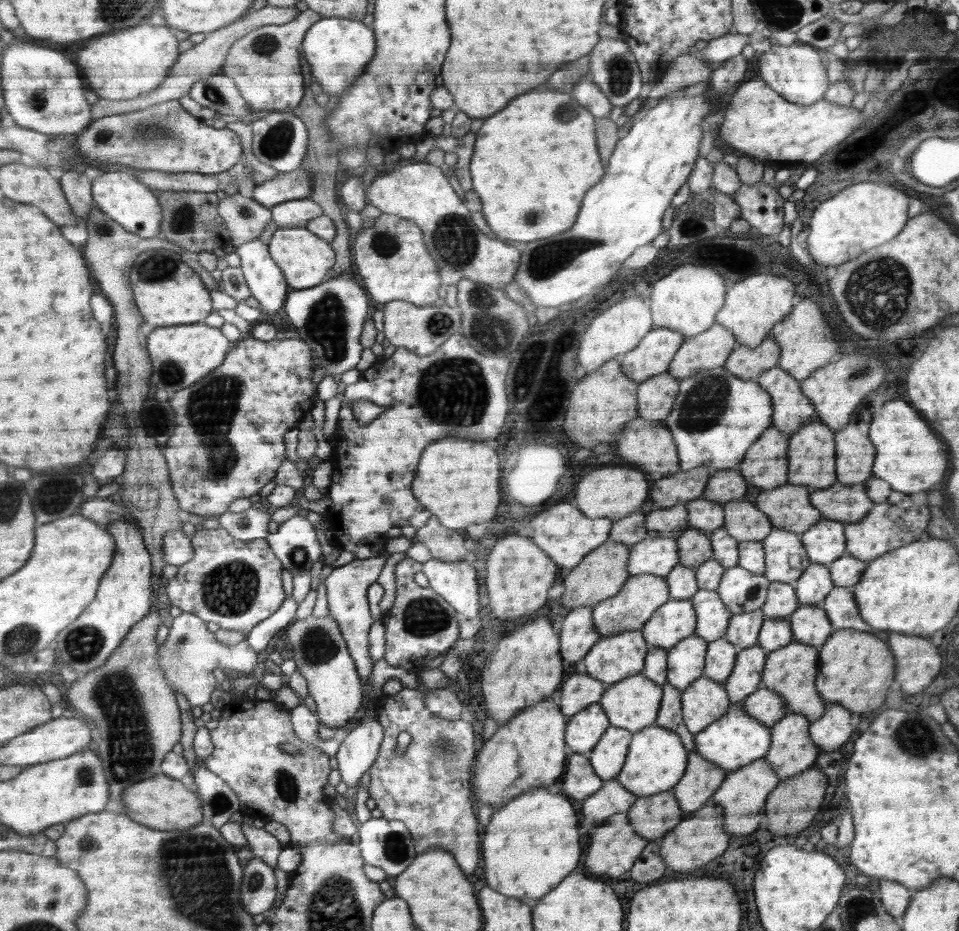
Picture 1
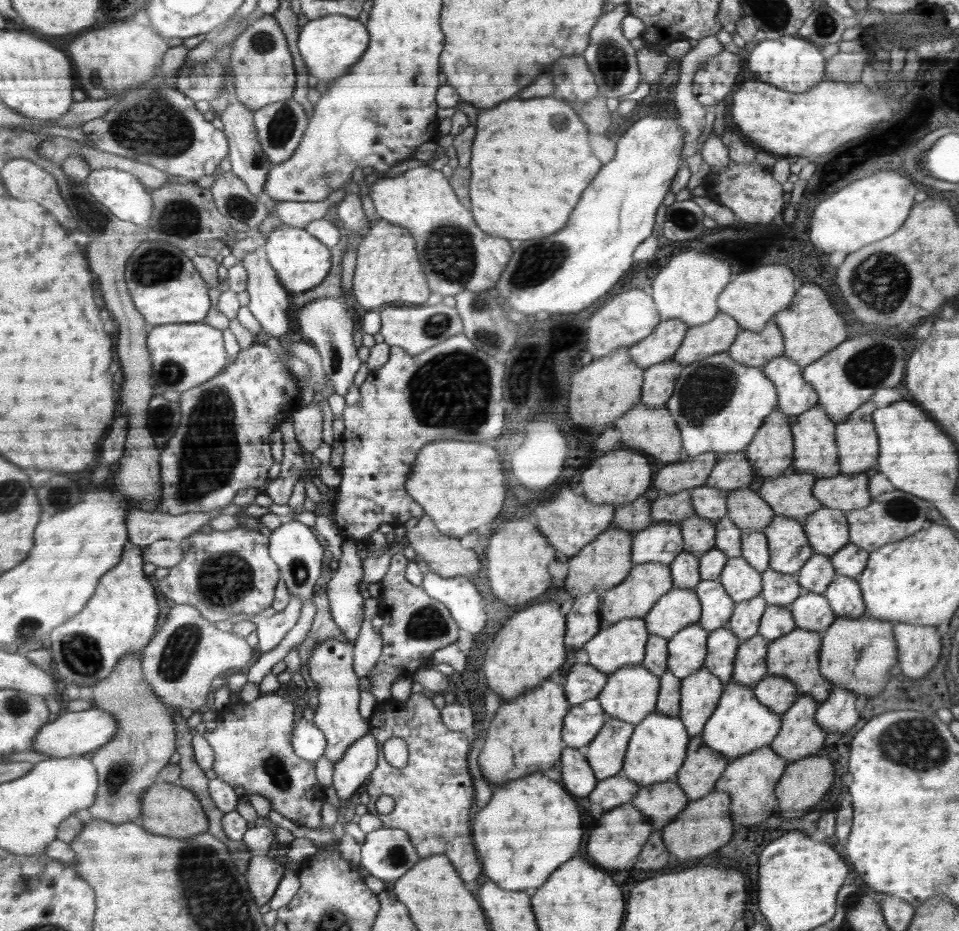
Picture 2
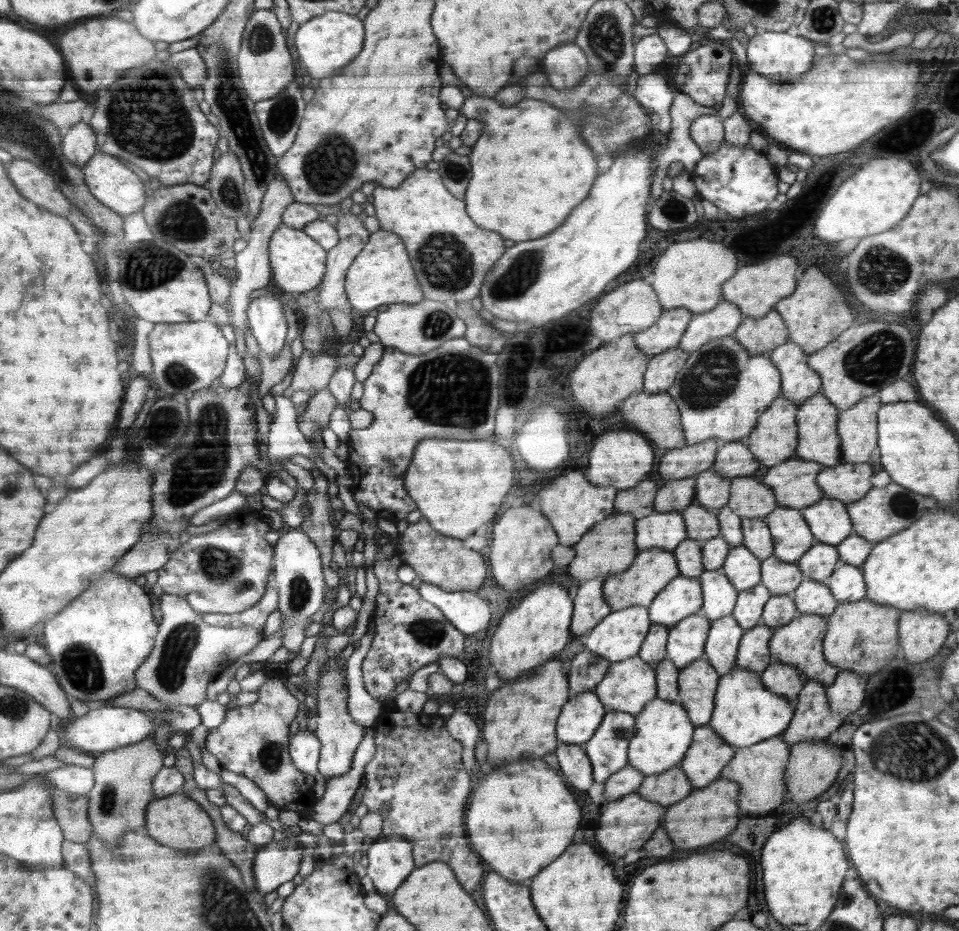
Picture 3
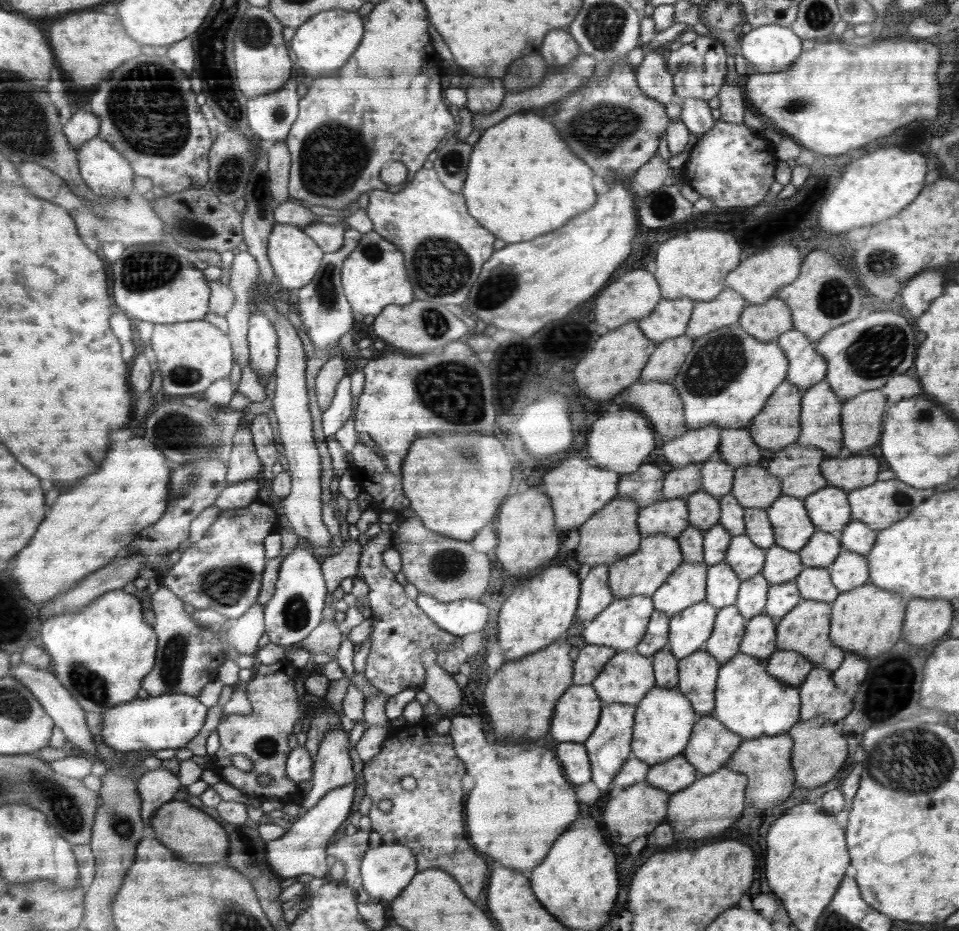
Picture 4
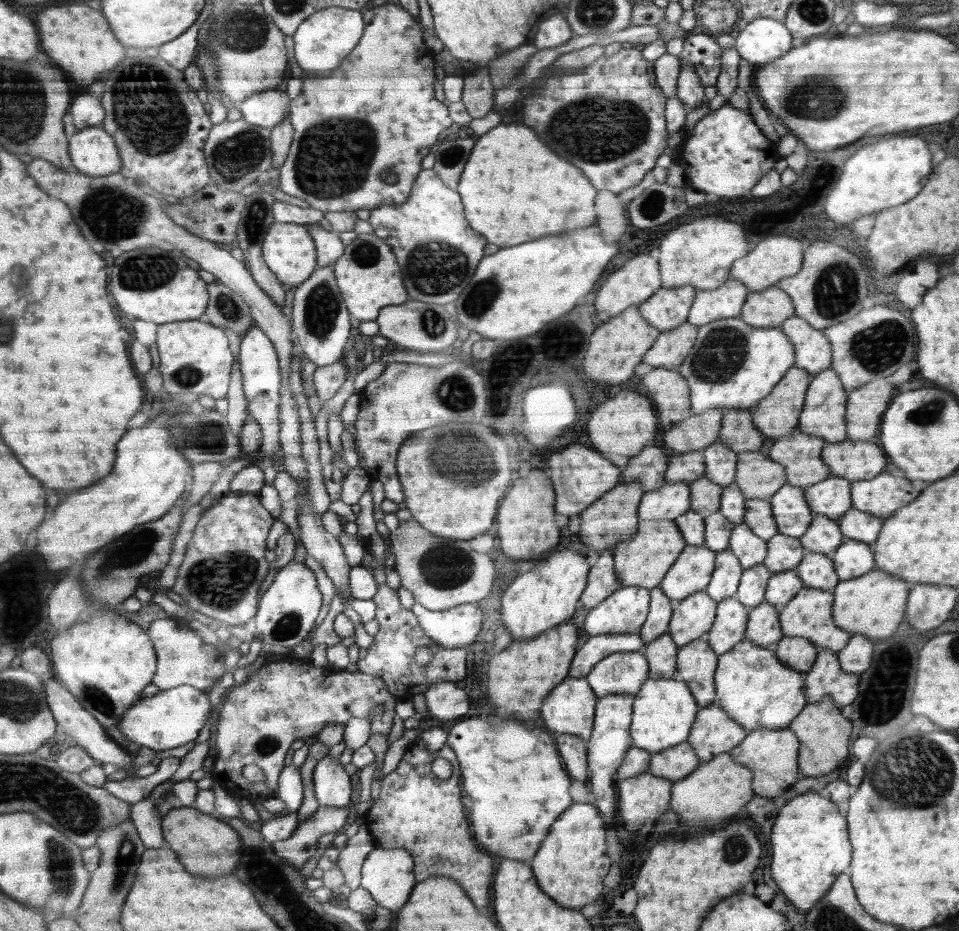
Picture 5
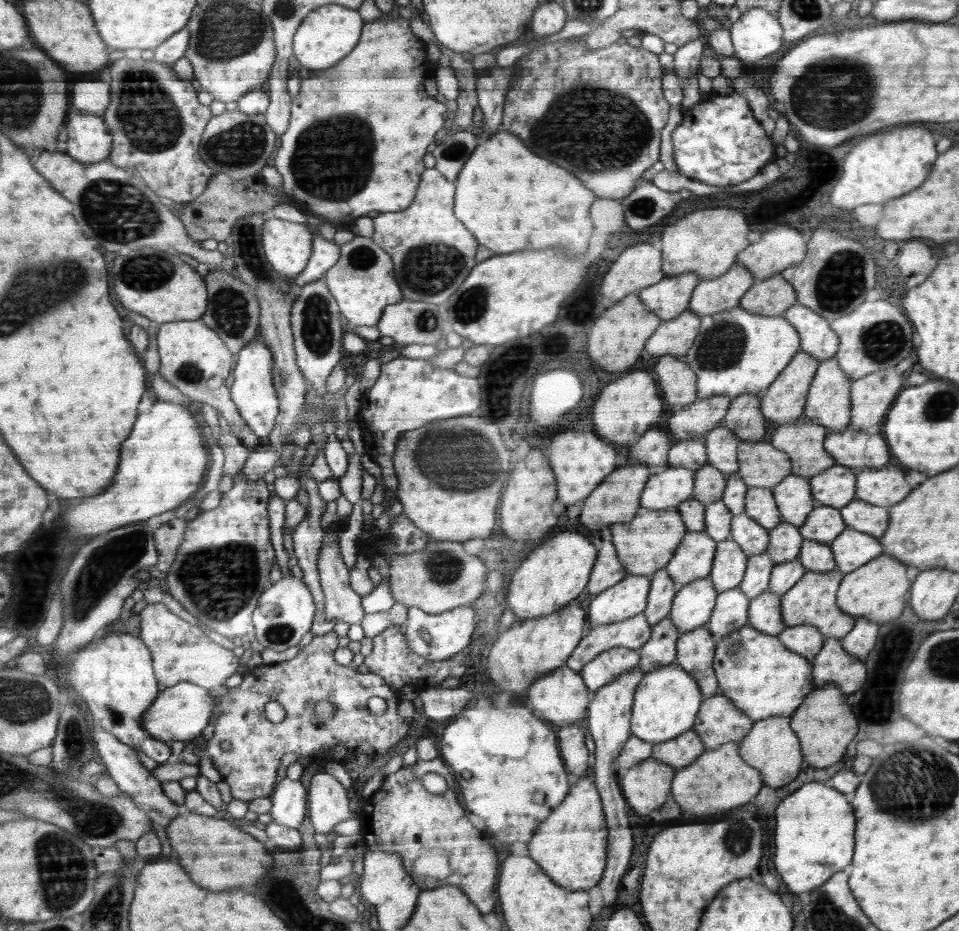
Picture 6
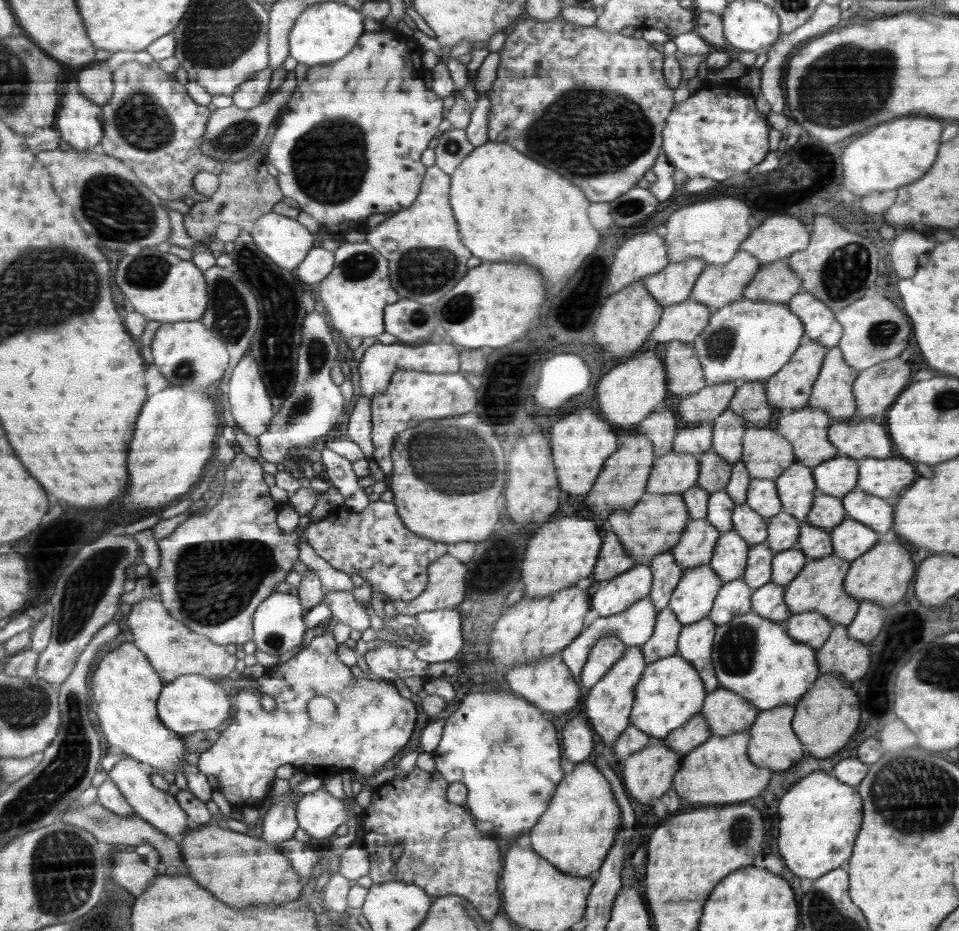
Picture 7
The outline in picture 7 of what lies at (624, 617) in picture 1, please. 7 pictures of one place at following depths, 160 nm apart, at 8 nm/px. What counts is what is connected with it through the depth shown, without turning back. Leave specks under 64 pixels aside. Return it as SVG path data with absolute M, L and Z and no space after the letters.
M650 494L642 496L638 503L630 510L616 510L604 524L606 529L619 536L623 547L635 559L635 564L643 564L642 557L651 561L657 554L671 551L679 543L681 535L687 528L690 513L687 511L687 503L683 496L678 494Z

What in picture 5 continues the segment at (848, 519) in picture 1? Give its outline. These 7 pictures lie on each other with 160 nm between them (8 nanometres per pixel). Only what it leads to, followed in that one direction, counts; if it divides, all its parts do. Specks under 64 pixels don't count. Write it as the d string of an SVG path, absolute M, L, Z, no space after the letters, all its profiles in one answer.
M847 438L840 444L828 442L823 448L822 458L831 469L831 475L852 482L875 478L886 466L884 452L879 445L868 440Z

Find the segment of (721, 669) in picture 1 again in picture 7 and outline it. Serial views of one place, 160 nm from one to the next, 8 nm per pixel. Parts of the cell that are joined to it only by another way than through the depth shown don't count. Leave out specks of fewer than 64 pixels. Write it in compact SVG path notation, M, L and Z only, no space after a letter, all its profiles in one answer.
M742 577L724 583L707 618L719 627L730 622L735 616L750 612L753 594L750 585Z

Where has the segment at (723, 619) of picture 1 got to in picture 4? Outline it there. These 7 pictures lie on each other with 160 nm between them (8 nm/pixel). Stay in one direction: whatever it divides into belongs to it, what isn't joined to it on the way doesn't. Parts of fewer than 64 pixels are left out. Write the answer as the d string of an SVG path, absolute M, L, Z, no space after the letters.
M724 560L709 566L705 601L718 609L731 606L738 598L741 583L738 573Z

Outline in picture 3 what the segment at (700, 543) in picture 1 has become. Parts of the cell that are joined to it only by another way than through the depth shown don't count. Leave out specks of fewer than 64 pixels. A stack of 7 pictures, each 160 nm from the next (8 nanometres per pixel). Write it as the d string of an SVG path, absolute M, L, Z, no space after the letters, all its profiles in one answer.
M692 502L683 512L686 521L687 538L706 543L719 535L718 513L709 511L702 505Z

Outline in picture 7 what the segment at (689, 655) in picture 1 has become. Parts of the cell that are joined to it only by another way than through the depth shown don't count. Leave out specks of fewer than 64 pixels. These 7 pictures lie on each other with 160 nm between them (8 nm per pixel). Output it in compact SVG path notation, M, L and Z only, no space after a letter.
M708 564L684 570L667 606L683 625L699 622L710 614L723 580Z

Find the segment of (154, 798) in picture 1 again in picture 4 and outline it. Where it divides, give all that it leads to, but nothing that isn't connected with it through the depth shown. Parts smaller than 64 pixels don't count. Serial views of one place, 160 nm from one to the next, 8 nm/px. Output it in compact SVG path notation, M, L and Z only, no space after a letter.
M172 800L157 808L149 824L154 828L155 838L167 845L185 862L218 863L222 859L226 860L230 851L230 837L223 825L184 800Z

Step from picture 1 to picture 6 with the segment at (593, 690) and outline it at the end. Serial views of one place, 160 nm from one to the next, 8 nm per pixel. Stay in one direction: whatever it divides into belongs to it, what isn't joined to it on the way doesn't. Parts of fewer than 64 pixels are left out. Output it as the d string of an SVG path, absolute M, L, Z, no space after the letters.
M644 614L631 616L622 622L594 626L588 636L580 640L579 647L572 652L565 664L573 671L580 671L594 661L602 652L615 647L641 650L654 630Z

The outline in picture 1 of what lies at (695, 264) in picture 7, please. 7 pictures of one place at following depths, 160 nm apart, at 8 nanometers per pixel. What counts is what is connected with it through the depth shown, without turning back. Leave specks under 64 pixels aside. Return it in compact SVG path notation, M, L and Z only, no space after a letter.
M653 328L635 350L620 357L622 371L638 383L669 371L685 339L677 330Z

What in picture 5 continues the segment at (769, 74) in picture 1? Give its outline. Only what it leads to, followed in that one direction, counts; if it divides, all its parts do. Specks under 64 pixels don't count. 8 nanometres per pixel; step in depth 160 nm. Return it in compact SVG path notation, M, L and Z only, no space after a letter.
M757 18L740 32L734 32L735 49L753 65L766 65L792 50L793 36L780 20Z

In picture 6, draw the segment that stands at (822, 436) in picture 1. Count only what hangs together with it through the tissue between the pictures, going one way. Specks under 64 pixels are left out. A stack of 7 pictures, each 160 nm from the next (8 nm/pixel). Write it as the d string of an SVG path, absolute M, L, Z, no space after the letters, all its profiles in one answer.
M834 356L821 361L808 391L804 417L824 425L830 432L845 430L851 422L850 379Z

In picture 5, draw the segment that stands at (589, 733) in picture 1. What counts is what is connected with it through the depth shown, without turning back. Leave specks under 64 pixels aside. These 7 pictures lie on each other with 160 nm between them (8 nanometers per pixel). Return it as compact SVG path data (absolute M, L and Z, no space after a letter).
M584 678L564 679L544 700L540 708L541 723L556 734L572 734L588 742L594 719L595 692Z

